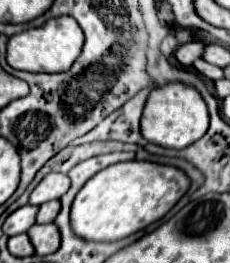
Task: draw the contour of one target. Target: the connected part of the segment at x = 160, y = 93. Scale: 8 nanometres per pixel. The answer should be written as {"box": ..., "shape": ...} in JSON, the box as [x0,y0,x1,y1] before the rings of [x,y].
{"box":[140,82,208,150],"shape":[[[170,82],[170,84],[158,86],[148,94],[140,128],[142,128],[142,136],[148,142],[154,142],[164,148],[176,148],[176,150],[186,148],[194,144],[198,138],[202,138],[208,130],[206,102],[194,86],[188,86],[184,82]]]}

